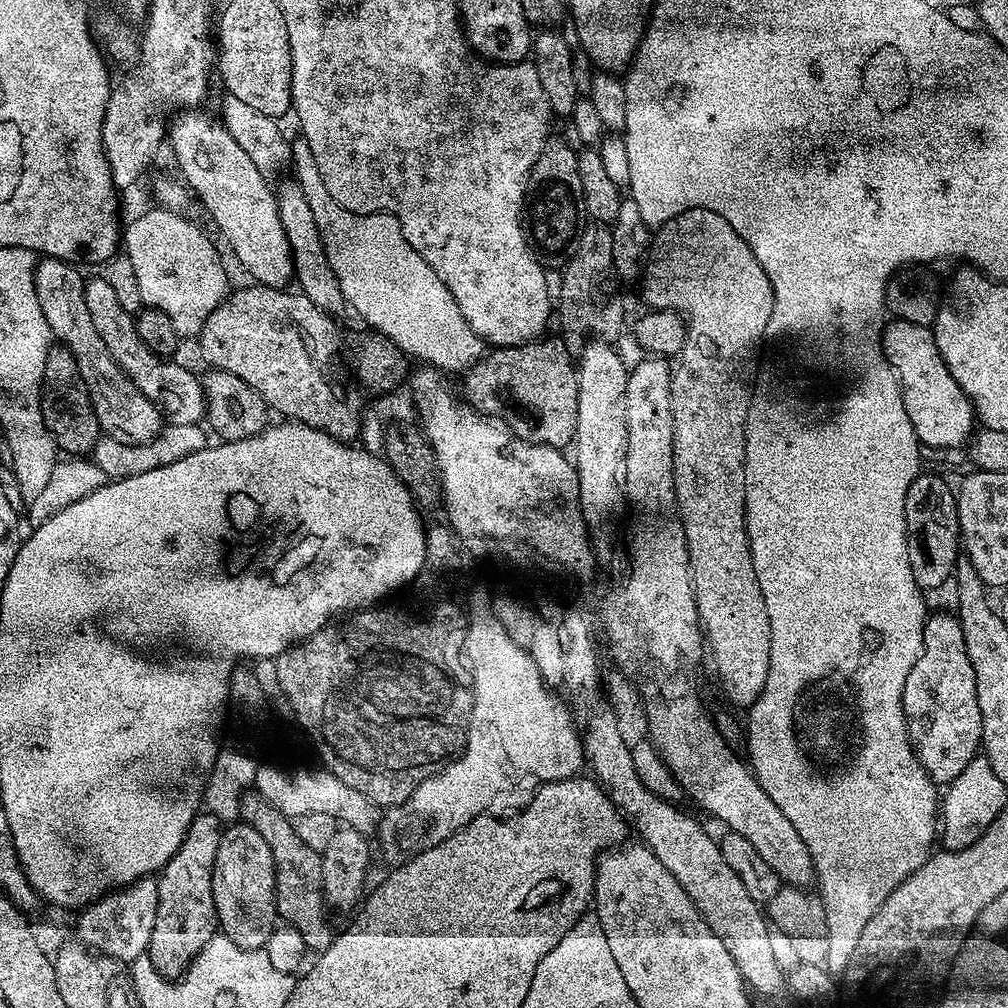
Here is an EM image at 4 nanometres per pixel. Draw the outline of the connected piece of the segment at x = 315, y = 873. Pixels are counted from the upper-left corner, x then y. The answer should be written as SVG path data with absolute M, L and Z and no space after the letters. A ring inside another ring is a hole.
M255 790L245 791L240 798L239 819L249 824L262 838L266 838L266 846L270 846L270 854L274 854L274 870L276 871L276 914L281 921L288 916L288 912L296 912L300 904L296 900L325 900L318 882L322 878L321 853L310 850L302 838L294 831L292 820L286 814L280 813L266 799ZM304 880L312 880L307 884Z

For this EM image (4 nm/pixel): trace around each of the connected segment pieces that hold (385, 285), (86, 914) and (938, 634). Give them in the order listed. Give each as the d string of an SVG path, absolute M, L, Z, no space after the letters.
M296 138L291 141L291 150L290 168L296 171L295 183L314 214L325 254L337 276L347 307L353 308L372 327L369 329L373 333L396 345L405 357L417 356L424 360L420 362L444 374L467 373L485 355L485 341L474 334L466 318L462 318L454 294L446 290L422 254L406 242L396 218L387 212L359 216L338 206L328 197L318 166L314 166L310 146L302 138Z
M152 878L135 880L127 888L117 888L115 892L93 900L83 909L79 913L80 925L77 926L74 936L85 948L93 949L105 958L131 962L147 953L157 910L156 880Z
M936 612L925 619L922 654L906 677L902 702L908 739L918 762L933 784L951 784L982 748L982 710L978 710L974 666L970 666L962 626L955 615Z

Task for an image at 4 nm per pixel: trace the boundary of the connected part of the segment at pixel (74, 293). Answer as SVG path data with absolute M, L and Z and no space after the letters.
M44 258L36 265L36 289L38 302L42 305L42 314L50 326L53 337L74 354L82 382L86 382L94 414L100 423L100 431L123 444L148 444L160 432L162 413L156 404L130 382L130 378L114 362L106 342L102 342L94 321L90 319L90 309L86 307L84 286L85 277L80 277L79 267L64 260Z

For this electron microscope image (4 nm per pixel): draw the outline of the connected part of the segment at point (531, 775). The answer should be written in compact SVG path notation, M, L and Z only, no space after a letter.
M476 600L476 620L466 620L464 654L472 677L472 720L468 723L468 745L463 756L418 785L405 804L383 813L378 839L396 852L419 854L438 846L438 842L446 842L446 838L462 830L471 820L485 815L492 802L503 794L504 782L508 780L514 784L528 779L535 782L566 780L575 777L580 767L585 767L582 732L572 721L573 709L544 683L534 658L518 646L514 638L504 640L507 630L500 632L502 622L496 624L498 618L492 620L493 617L484 612L484 600Z

